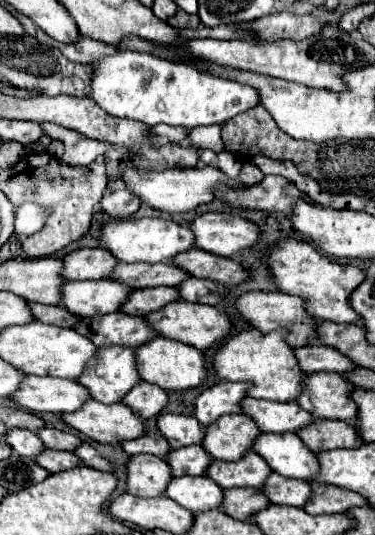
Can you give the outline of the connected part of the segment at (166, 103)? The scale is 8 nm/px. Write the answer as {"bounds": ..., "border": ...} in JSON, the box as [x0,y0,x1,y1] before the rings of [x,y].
{"bounds":[89,51,261,127],"border":[[[117,51],[115,55],[99,57],[89,63],[91,67],[91,99],[107,113],[115,117],[127,117],[141,121],[149,127],[167,123],[167,125],[179,125],[179,127],[199,127],[199,125],[223,125],[223,121],[233,119],[235,115],[249,111],[261,103],[259,91],[251,85],[211,75],[209,71],[197,69],[195,65],[183,63],[183,61],[169,61],[155,57],[151,53],[139,53],[139,51]]]}

